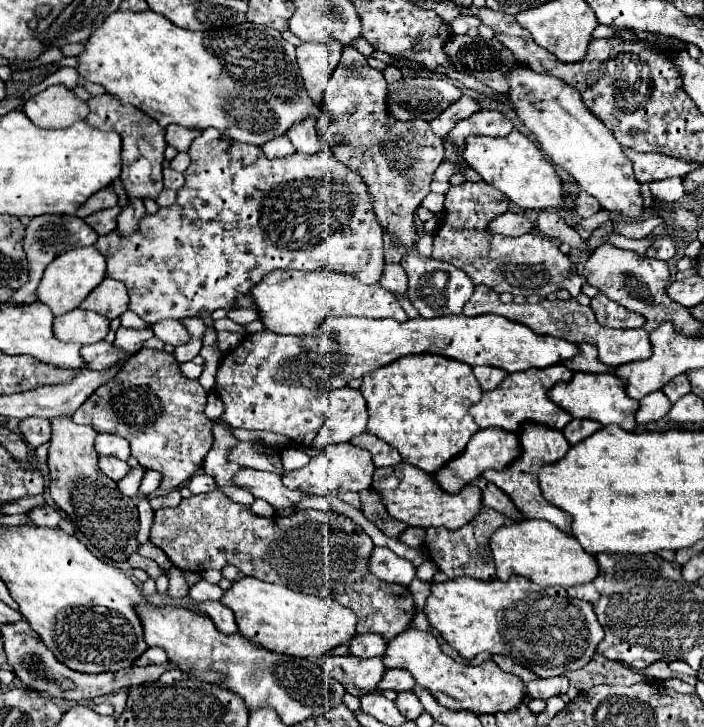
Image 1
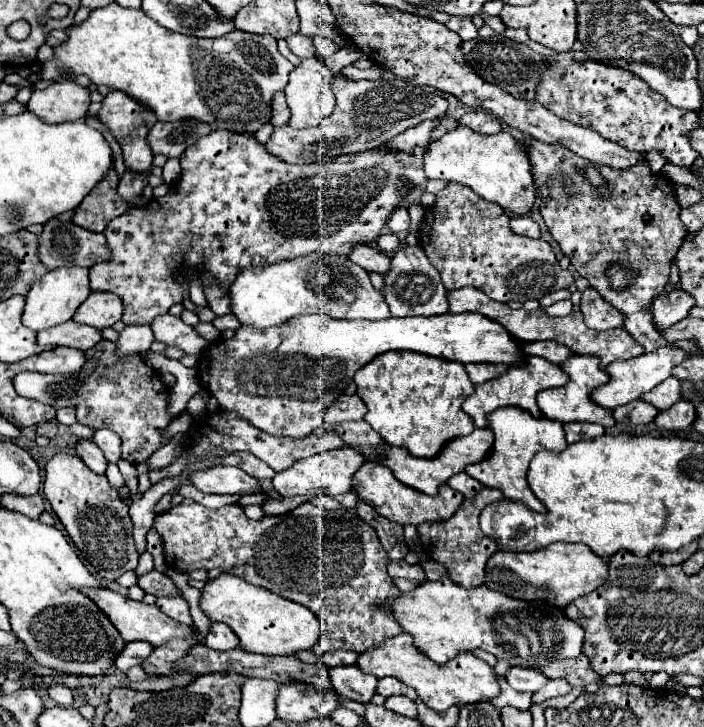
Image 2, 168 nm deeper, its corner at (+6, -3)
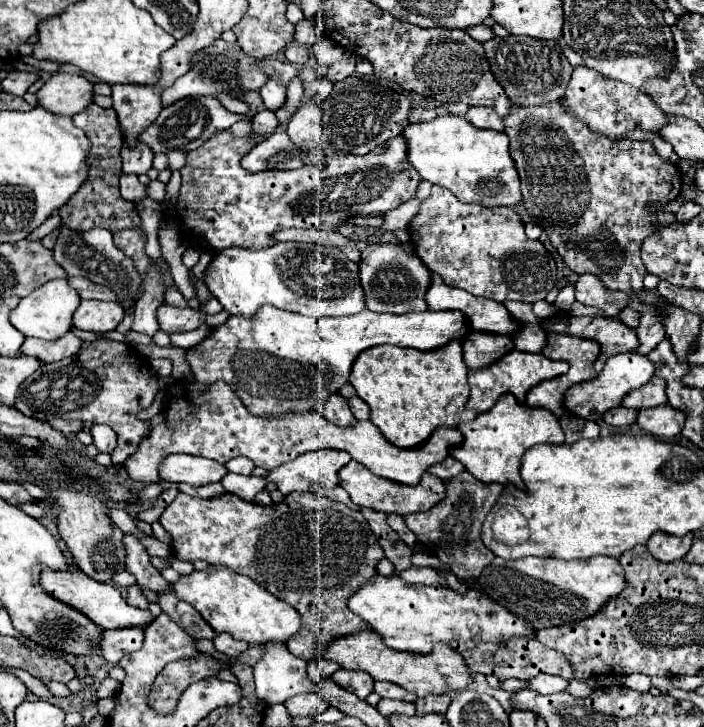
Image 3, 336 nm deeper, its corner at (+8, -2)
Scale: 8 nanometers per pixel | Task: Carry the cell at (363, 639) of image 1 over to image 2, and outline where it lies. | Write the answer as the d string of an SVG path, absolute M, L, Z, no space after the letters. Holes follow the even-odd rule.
M330 651L320 657L320 663L326 669L330 669L334 665L354 665L356 659L358 659L358 653L354 653L354 651Z

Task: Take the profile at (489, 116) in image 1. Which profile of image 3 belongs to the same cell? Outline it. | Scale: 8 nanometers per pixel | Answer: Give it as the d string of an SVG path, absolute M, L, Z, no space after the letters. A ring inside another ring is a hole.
M470 108L466 114L466 120L474 124L476 128L490 128L490 130L504 130L502 118L492 108Z

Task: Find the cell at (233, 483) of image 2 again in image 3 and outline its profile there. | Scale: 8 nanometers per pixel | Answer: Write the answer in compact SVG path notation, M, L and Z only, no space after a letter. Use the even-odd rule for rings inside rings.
M172 454L160 462L160 478L168 482L188 482L192 486L202 486L210 482L220 482L220 478L228 472L218 462L196 458L196 456L184 456L184 454Z

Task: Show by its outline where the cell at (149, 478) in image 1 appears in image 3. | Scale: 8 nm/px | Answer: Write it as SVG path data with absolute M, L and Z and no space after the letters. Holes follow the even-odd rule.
M180 378L166 388L164 400L164 408L150 420L148 436L140 440L136 452L130 454L122 464L132 480L146 484L160 482L158 466L162 458L172 452L210 458L218 464L226 464L236 456L246 456L256 466L262 466L270 472L276 466L294 460L304 452L334 448L346 450L356 462L360 462L380 478L388 478L406 486L416 486L428 466L442 462L450 454L450 448L462 442L462 434L458 434L456 428L448 426L440 426L436 432L430 434L428 442L416 448L398 448L392 446L376 430L376 426L372 426L370 420L356 422L354 426L336 426L328 422L320 410L288 412L274 418L254 416L224 380L206 384L206 390L200 390L194 382Z

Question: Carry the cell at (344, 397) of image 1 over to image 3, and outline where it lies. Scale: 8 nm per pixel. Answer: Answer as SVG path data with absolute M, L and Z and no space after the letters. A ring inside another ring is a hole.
M354 396L354 398L348 400L348 404L350 404L350 410L352 410L352 414L354 414L356 420L368 420L368 416L370 416L370 408L368 408L366 402L362 402L362 398Z

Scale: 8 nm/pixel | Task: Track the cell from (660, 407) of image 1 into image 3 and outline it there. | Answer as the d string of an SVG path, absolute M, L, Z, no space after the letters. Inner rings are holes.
M618 406L618 408L608 410L608 412L602 416L602 420L608 422L608 424L612 424L612 426L628 426L628 424L634 424L634 420L636 420L636 410Z

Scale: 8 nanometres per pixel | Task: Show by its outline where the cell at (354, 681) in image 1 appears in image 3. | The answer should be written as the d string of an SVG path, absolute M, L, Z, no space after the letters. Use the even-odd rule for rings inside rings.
M344 668L336 670L332 674L332 680L338 686L342 686L342 688L352 690L362 700L372 692L372 684L374 684L374 680L368 674L364 674L364 672L352 672L352 670L344 670Z

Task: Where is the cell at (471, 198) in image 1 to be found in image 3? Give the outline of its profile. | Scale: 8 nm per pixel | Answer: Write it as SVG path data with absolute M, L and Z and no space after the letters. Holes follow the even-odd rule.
M432 186L432 194L420 202L420 210L412 218L408 234L414 252L424 262L424 266L440 274L444 282L448 282L448 286L462 288L474 296L490 298L496 302L522 300L534 304L538 300L544 300L546 294L556 284L554 258L548 254L542 242L526 238L524 222L512 208L484 208L480 204L464 204L450 190Z

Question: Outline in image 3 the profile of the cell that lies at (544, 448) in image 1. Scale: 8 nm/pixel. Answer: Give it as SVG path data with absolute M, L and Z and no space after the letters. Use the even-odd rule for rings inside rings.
M504 394L498 398L498 402L488 410L478 414L474 420L460 422L458 432L464 436L458 446L450 450L454 458L458 458L466 470L476 476L480 482L500 482L500 484L514 484L522 488L520 478L520 460L522 454L540 442L552 442L562 444L564 432L560 428L558 418L544 410L544 408L532 408L522 402L518 402L512 394Z

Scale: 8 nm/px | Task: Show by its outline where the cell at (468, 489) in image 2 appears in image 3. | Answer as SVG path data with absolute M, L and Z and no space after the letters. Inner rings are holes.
M448 456L444 462L438 462L438 464L432 464L428 468L430 474L436 474L438 478L442 480L448 480L448 478L454 478L456 474L460 474L464 470L464 466L454 458L454 456Z

